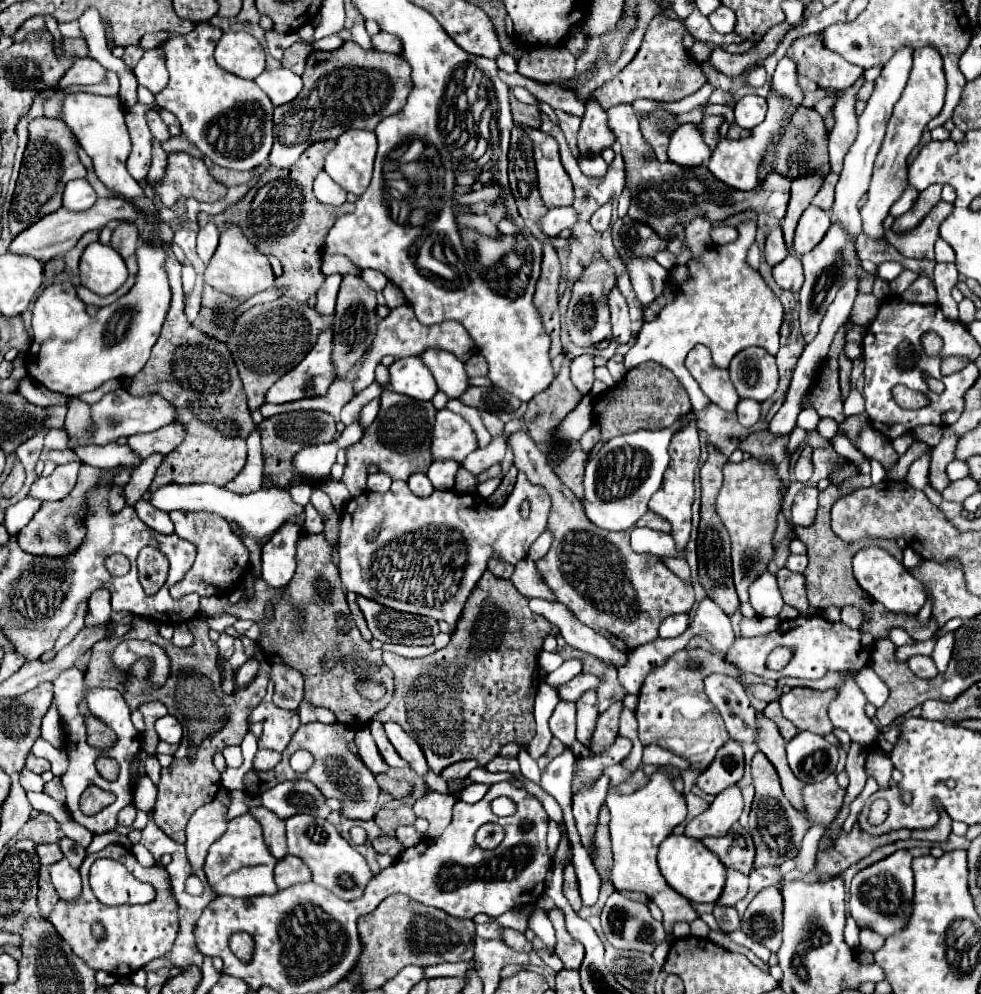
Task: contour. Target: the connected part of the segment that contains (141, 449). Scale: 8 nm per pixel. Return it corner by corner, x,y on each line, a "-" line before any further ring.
172,422
170,426
164,426
162,430
134,434
128,438
128,444
144,460
146,456
154,452
170,454
184,438
186,438
186,426
182,422

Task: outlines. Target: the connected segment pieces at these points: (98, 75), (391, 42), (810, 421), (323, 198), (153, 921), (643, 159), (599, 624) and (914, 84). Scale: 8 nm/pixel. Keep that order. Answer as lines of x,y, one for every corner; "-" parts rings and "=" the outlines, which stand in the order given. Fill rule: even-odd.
80,58
74,66
60,78
58,88
68,88
72,84
100,84
106,80
106,68
102,68
92,58
=
382,30
376,36
372,36
372,44
376,50
388,52
388,54
398,54
398,50
402,50
402,46
398,46
398,38
394,38
=
806,406
806,408
802,408
796,426
804,428
804,430
814,430
814,428
816,428
816,422
818,422
818,412
816,412
816,408
814,408
814,406
=
320,172
314,180
314,194
322,204
332,204
332,206
342,206
346,202
346,192
328,178
326,172
=
110,844
104,850
96,854
88,854
80,866
80,876
82,876
82,894
76,902
58,902
56,908
50,912
48,920
54,924
58,934
70,944
76,956
80,956
90,968
94,970
104,970
116,978
128,978
136,970
140,970
146,962
164,956
170,952
176,932
178,932
178,904
170,886
170,874
162,866
142,866
128,848
120,844
-
96,858
114,858
120,860
138,880
150,882
156,890
156,898
148,904
122,904
108,908
106,904
98,902
98,898
92,894
90,884
88,884
88,870
92,866
92,860
-
92,922
100,922
104,928
102,938
94,938
92,934
=
616,106
608,112
608,128
614,132
614,136
620,140
622,144
622,158
624,158
624,166
626,166
626,188
632,192
632,202
628,208
628,216
636,222
642,222
646,226
650,226
658,236
662,238
670,238
670,230
674,224
682,224
688,226
696,216
706,216
710,222
722,222
734,214
740,212
754,212
754,214
770,214
776,220
782,220
786,214
786,206
790,200
790,180
782,178
780,174
768,174
754,190
742,192
742,190
732,190
730,186
726,186
724,182
716,180
714,174
710,174
706,164
694,166
694,168
686,168
686,166
678,166
674,162
658,162
652,146
644,140
640,128
638,128
638,116
634,114
632,106
=
524,430
514,432
506,438
508,446
512,448
514,454
514,464
518,470
526,472
532,484
540,484
548,490
552,498
552,512
548,518
548,528
554,532
554,542
550,552
536,562
536,568
546,582
546,586
552,590
558,602
568,606
580,622
584,622
588,628
594,632
602,634
608,638
608,642
620,650
620,652
630,652
642,644
654,642
658,638
658,626
666,616
672,614
682,614
690,612
694,604
694,590
688,582
680,580
672,570
668,570
658,556
646,556
646,554
636,554
630,548
630,532
608,532
608,530
598,530
598,526
592,526
592,522
584,514
582,502
566,488
560,478
552,472
548,466
546,456
538,450
538,446
532,442
530,436
526,436
=
930,46
916,50
908,84
906,84
900,100
894,106
882,148
880,148
876,162
874,162
874,174
872,174
872,182
870,182
870,190
868,190
868,200
860,208
862,226
864,226
866,236
870,236
870,238
882,238
884,236
882,222
888,216
888,210
892,208
892,204
904,194
904,190
908,186
908,164
906,164
906,160
908,160
910,152
920,144
920,138
922,138
926,124
934,116
940,114
940,110
944,106
944,94
946,94
946,78
944,78
940,54

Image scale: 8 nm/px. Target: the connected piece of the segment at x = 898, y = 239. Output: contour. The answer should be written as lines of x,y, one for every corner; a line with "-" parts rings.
938,202
930,214
920,222
918,228
906,234
894,234
892,230
886,232
886,240
902,252
906,258
934,258
934,242
938,240
938,226
942,220
950,216
954,210
954,204
950,202

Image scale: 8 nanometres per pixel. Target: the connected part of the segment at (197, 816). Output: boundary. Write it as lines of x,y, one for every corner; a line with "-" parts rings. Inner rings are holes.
220,794
210,804
198,808
192,814
186,828
186,852
192,864
192,874
202,868
210,844
226,832
226,824
226,806
222,804

